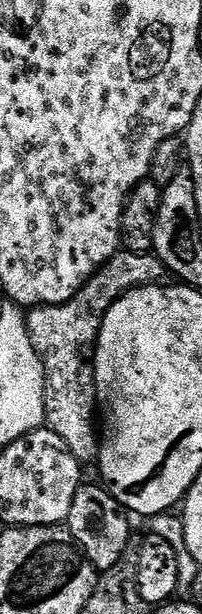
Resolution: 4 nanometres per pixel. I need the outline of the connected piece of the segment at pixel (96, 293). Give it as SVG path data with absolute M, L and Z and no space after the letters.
M126 249L119 250L117 255L112 258L102 266L95 275L92 276L90 280L87 281L80 288L78 292L68 300L66 303L48 303L40 307L35 307L33 310L26 315L26 328L30 334L30 340L32 345L38 350L38 354L44 357L44 366L46 368L46 423L48 424L49 430L55 431L56 434L68 445L70 452L79 459L79 461L90 461L97 460L98 451L100 448L100 427L94 424L94 410L97 412L99 410L100 404L98 402L98 387L94 384L94 349L98 345L98 334L102 328L102 318L108 313L108 309L112 309L112 305L120 296L122 296L125 291L131 291L133 287L145 287L147 285L157 284L159 281L165 280L162 278L167 278L168 272L165 265L162 264L161 259L158 258L157 254L149 253L150 255L145 255L142 251L126 251Z

